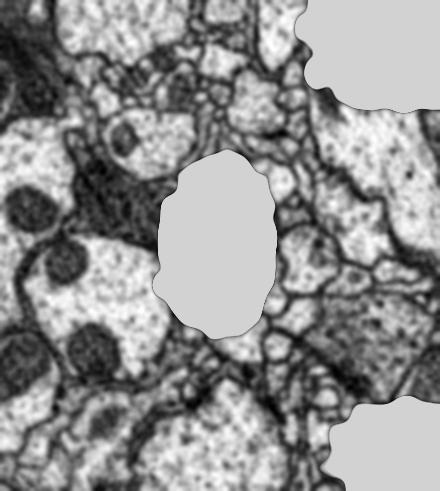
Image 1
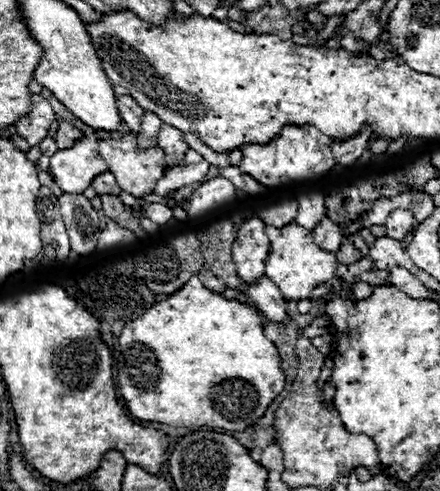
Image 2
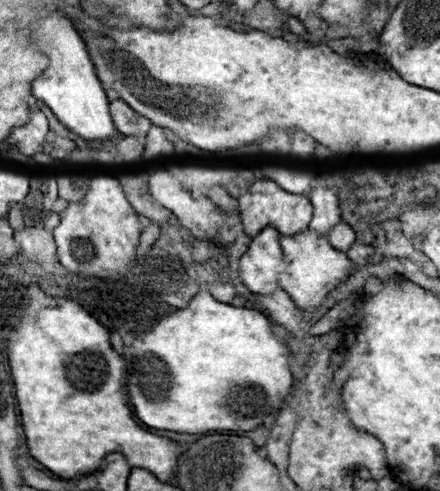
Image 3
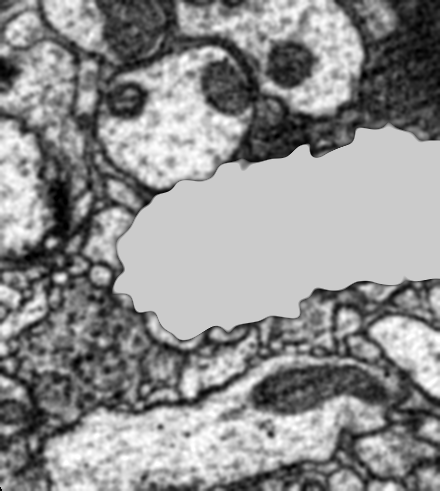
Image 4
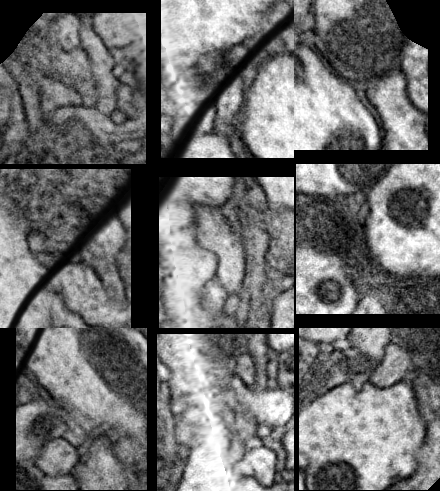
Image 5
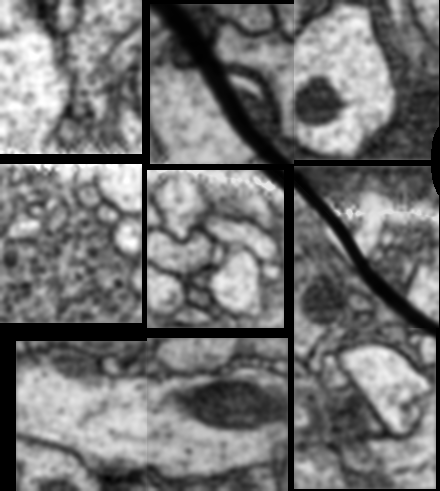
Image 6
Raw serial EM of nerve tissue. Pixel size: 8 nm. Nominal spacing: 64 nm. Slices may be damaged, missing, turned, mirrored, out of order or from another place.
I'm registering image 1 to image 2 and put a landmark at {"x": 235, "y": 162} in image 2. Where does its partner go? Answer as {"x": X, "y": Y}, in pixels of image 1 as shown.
{"x": 316, "y": 182}

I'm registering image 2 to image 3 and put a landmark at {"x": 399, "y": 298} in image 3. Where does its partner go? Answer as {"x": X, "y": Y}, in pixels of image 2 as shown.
{"x": 392, "y": 309}

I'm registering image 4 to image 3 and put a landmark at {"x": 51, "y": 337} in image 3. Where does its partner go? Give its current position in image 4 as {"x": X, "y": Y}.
{"x": 336, "y": 79}

